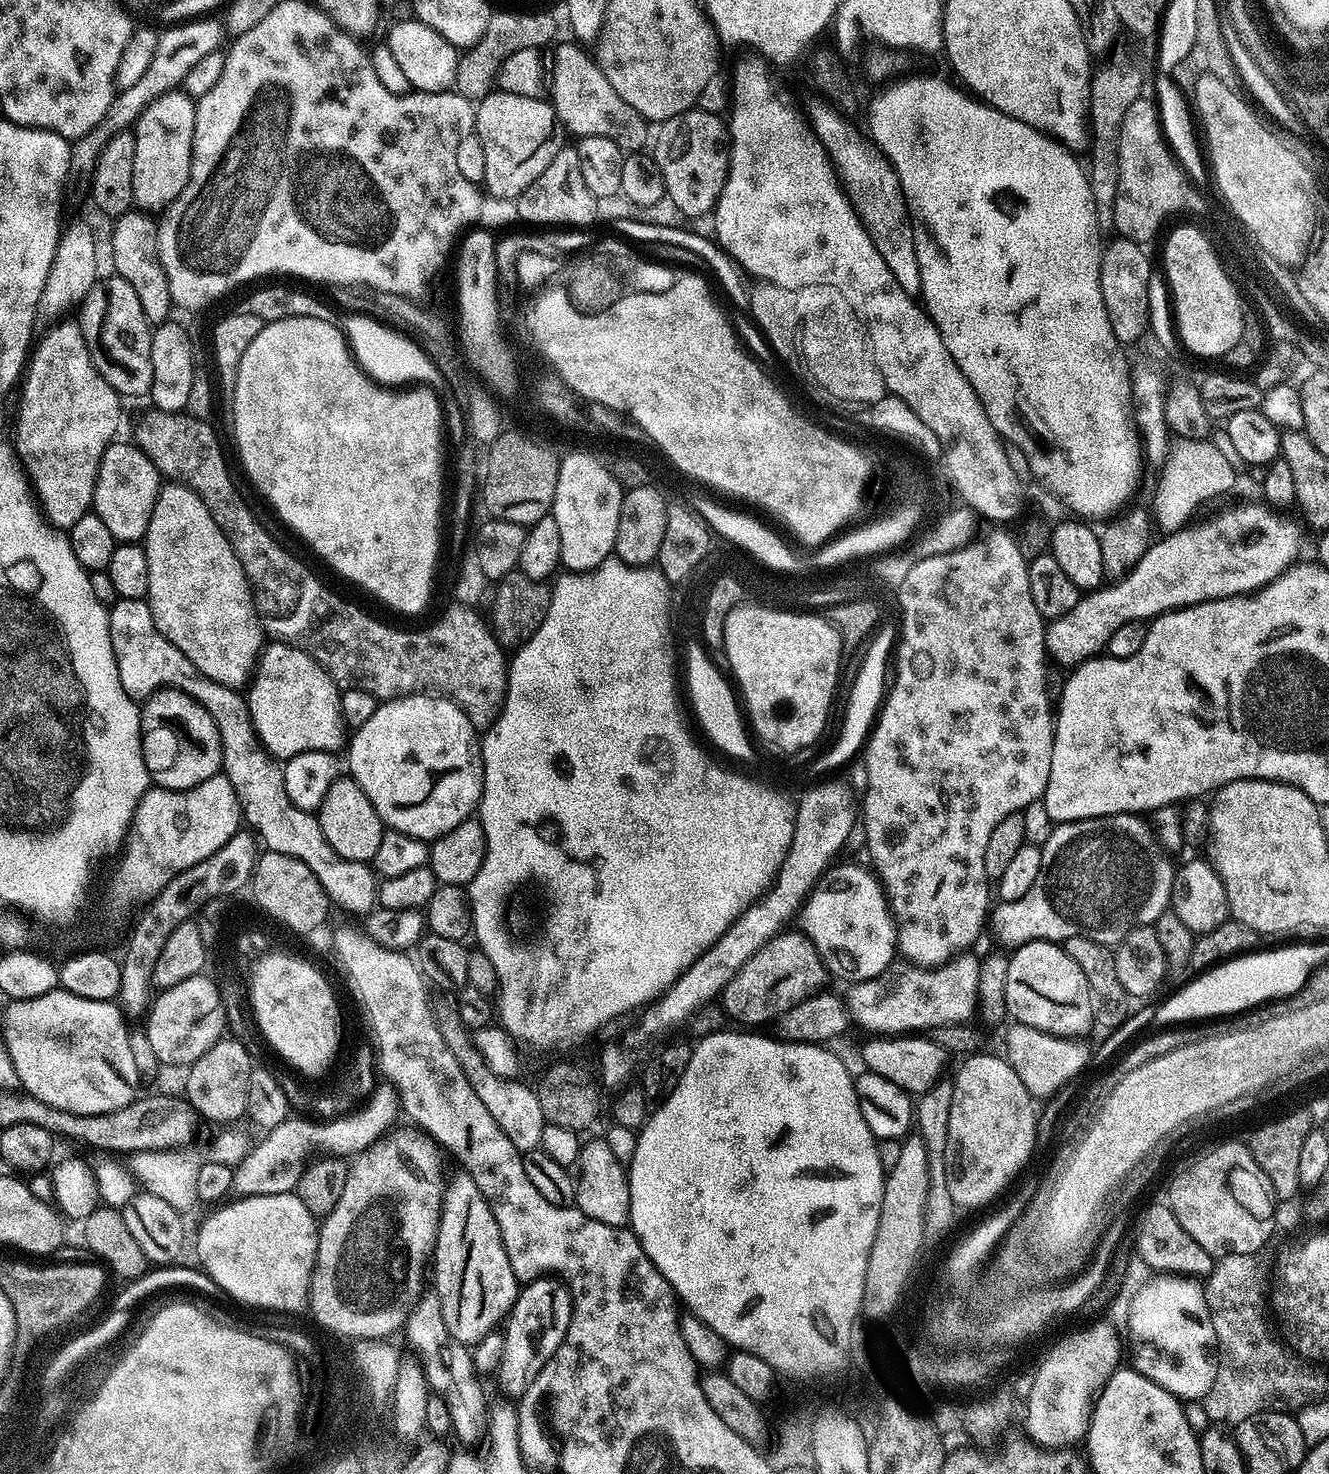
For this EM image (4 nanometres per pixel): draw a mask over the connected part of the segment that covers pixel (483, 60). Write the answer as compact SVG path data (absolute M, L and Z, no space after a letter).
M493 11L490 22L486 22L486 34L482 34L479 42L461 55L455 91L473 102L483 100L496 88L496 76L500 73L502 62L506 62L510 54L527 48L543 49L544 44L551 45L557 39L555 36L556 20L548 12Z

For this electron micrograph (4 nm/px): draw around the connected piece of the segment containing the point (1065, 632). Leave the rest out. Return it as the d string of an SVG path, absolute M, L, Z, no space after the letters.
M1263 502L1240 504L1237 508L1228 508L1225 512L1218 513L1213 520L1204 520L1201 524L1189 523L1160 538L1164 540L1157 539L1149 543L1144 557L1126 573L1124 579L1081 595L1078 606L1074 606L1070 614L1062 614L1062 618L1051 621L1045 627L1044 647L1047 655L1051 659L1053 656L1058 663L1065 664L1065 669L1071 670L1084 661L1101 655L1107 649L1110 634L1114 634L1118 626L1126 626L1126 622L1148 622L1161 616L1163 612L1171 612L1173 608L1188 608L1207 600L1243 596L1265 588L1298 560L1296 551L1300 548L1300 532L1290 521L1283 520L1280 516L1283 515Z

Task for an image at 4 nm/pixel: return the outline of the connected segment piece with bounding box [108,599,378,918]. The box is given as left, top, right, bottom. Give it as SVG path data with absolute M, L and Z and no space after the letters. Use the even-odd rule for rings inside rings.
M147 599L143 600L121 600L108 608L108 625L110 626L110 646L114 646L116 651L116 665L118 674L122 678L122 690L130 694L133 700L143 702L160 688L176 688L179 692L184 692L190 698L194 698L214 718L218 726L218 734L222 742L222 758L224 767L222 774L234 786L234 794L240 803L240 814L243 823L249 829L254 830L259 843L269 852L278 854L290 854L290 858L298 858L298 862L306 862L310 870L314 870L314 878L322 882L322 890L326 890L329 901L336 904L344 912L353 912L357 918L363 918L377 907L378 904L378 877L368 864L362 862L350 862L350 858L342 858L326 842L326 834L322 834L322 826L319 819L313 813L306 810L298 810L290 798L286 798L284 789L284 769L261 745L260 739L256 737L256 731L252 725L252 719L248 713L248 701L237 689L227 688L210 678L206 678L196 669L194 662L178 650L168 641L164 635L157 630L152 621L152 615L148 609Z

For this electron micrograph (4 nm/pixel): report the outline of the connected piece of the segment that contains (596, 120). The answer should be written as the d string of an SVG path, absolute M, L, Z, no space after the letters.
M557 43L552 64L550 60L550 103L556 109L556 117L571 135L573 132L573 137L610 138L610 142L618 142L625 153L641 151L645 147L644 143L650 140L649 121L638 114L634 106L622 102L622 98L618 98L618 90L606 82L606 74L602 74L595 59L589 53L587 56L579 43L571 43Z

